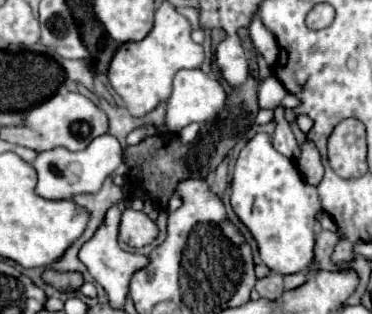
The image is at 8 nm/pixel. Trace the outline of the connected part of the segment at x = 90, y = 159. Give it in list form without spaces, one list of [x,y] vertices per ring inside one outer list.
[[[105,133],[101,137],[97,137],[85,151],[67,151],[67,149],[51,149],[45,153],[39,153],[37,159],[33,161],[33,167],[39,175],[39,183],[37,183],[37,195],[45,197],[45,199],[71,199],[79,193],[95,193],[97,189],[101,189],[103,181],[121,165],[121,145],[119,141]]]

